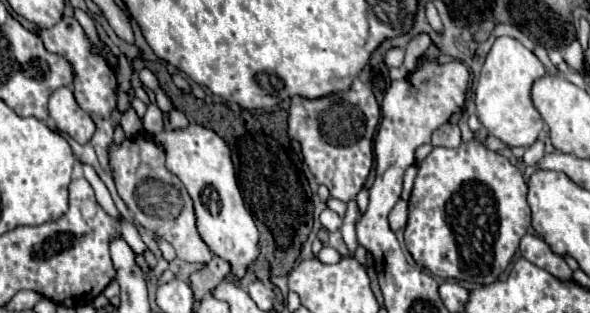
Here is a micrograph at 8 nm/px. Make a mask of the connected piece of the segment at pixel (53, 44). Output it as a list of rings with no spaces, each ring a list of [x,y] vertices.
[[[62,17],[62,21],[56,23],[52,29],[40,31],[40,37],[44,41],[44,47],[50,53],[62,55],[74,67],[76,79],[72,83],[72,91],[74,91],[78,105],[88,113],[96,113],[100,117],[110,117],[110,111],[116,107],[116,77],[104,57],[90,53],[90,43],[84,37],[84,31],[78,25],[78,21],[74,17]]]

